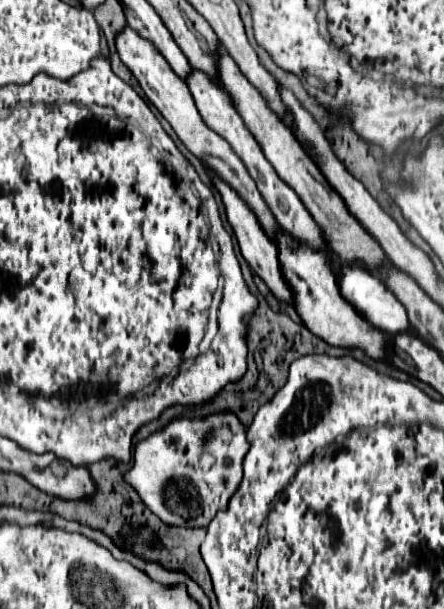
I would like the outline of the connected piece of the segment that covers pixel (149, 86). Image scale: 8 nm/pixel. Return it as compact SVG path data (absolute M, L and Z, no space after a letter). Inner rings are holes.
M124 27L118 35L116 35L116 49L118 55L122 59L122 63L136 75L136 79L140 81L144 93L148 95L148 99L160 109L160 113L166 117L166 121L172 125L172 129L176 131L176 135L180 137L180 141L210 169L214 169L224 181L228 181L248 203L248 207L256 213L262 229L266 231L266 235L270 239L274 239L278 223L272 217L268 205L264 203L264 199L260 197L260 191L256 189L256 183L252 181L246 165L240 161L240 157L236 157L236 153L232 153L232 147L228 145L228 141L224 141L224 137L220 137L218 133L214 133L212 129L206 127L206 123L202 121L194 101L192 101L192 93L186 85L184 79L176 77L176 73L172 73L168 61L164 59L162 53L158 53L158 49L152 45L152 41L140 37L132 27Z

